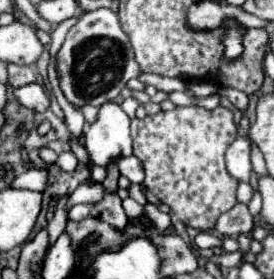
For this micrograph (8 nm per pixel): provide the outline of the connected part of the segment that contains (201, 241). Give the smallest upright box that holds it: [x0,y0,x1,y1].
[195,232,221,250]

